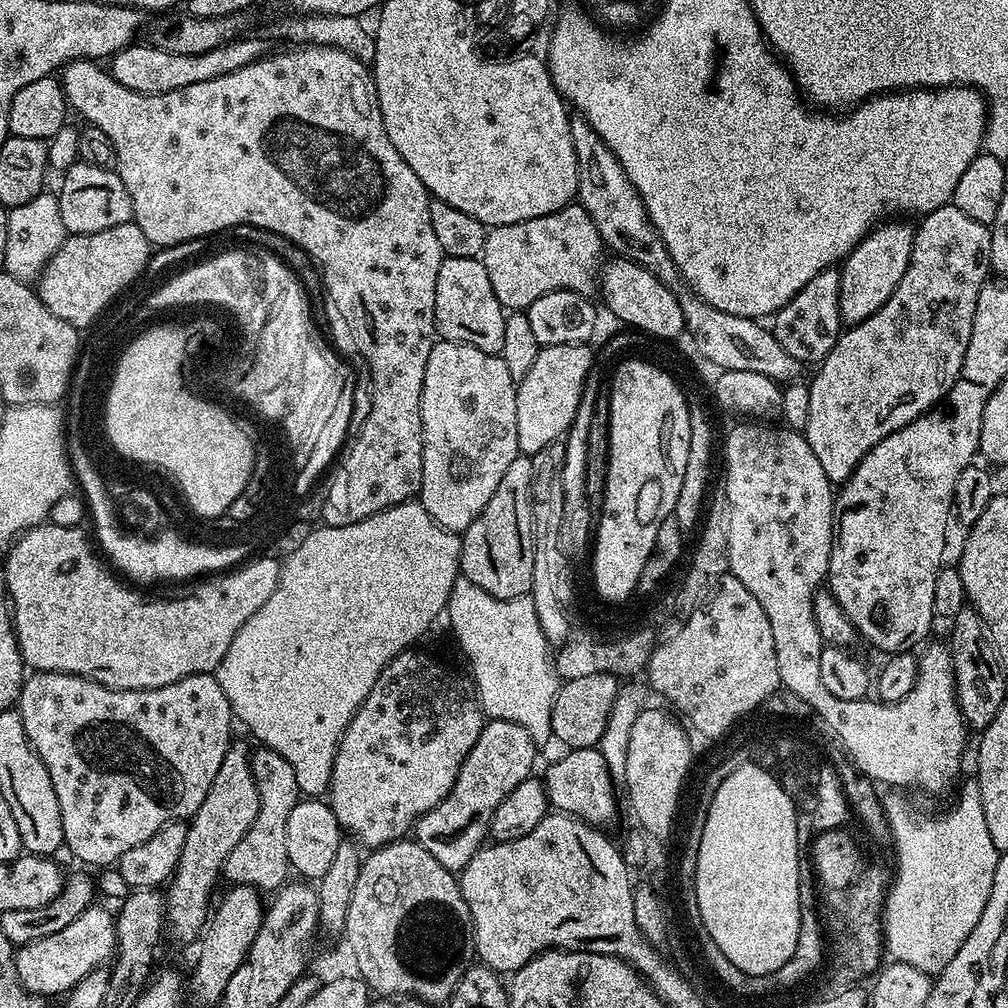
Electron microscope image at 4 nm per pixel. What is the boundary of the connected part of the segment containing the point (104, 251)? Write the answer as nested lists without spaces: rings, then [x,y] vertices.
[[[135,222],[114,226],[110,230],[98,230],[98,234],[68,236],[64,245],[54,254],[54,258],[50,258],[48,265],[40,271],[38,281],[40,301],[46,306],[46,310],[50,310],[50,314],[58,314],[58,318],[70,322],[78,330],[84,330],[87,324],[95,325],[106,306],[105,300],[108,300],[125,280],[131,279],[136,269],[150,264],[148,251],[150,245],[146,234],[142,234],[142,230]]]

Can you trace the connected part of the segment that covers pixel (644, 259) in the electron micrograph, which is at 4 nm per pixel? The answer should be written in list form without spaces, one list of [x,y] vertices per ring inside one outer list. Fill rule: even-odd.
[[[583,118],[570,119],[570,138],[574,138],[574,154],[578,158],[578,202],[590,214],[590,222],[594,222],[602,242],[612,248],[617,257],[633,260],[638,266],[650,270],[666,290],[678,298],[678,306],[682,306],[684,332],[692,339],[696,352],[704,360],[709,360],[716,370],[743,373],[749,376],[762,375],[766,379],[775,380],[780,386],[793,383],[802,371],[801,365],[774,338],[771,327],[764,328],[759,319],[738,314],[726,314],[726,310],[718,310],[701,300],[700,295],[684,281],[678,266],[674,266],[674,258],[670,258],[668,247],[650,222],[646,206],[630,178],[626,178],[626,170],[610,146],[602,142],[602,138]]]

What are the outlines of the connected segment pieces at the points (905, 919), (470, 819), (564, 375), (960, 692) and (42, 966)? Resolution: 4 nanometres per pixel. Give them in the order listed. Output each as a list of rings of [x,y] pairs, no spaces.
[[[972,778],[962,784],[959,785],[960,801],[945,816],[936,816],[933,820],[919,820],[908,809],[899,791],[889,791],[889,796],[887,793],[883,797],[888,832],[896,843],[894,879],[884,900],[884,946],[893,961],[909,963],[929,974],[942,971],[950,958],[962,950],[962,942],[970,938],[970,930],[978,926],[978,918],[982,918],[982,910],[986,910],[990,898],[990,886],[994,886],[994,870],[1000,861],[994,838],[990,838],[990,830],[986,827],[980,785]]]
[[[488,720],[478,734],[478,742],[474,742],[474,750],[462,764],[458,778],[446,794],[446,798],[434,810],[430,810],[417,820],[414,839],[422,845],[446,870],[454,874],[463,872],[470,858],[480,851],[490,832],[494,810],[526,777],[533,775],[536,764],[538,746],[522,730],[522,726],[514,726],[514,722]]]
[[[588,344],[541,347],[534,366],[530,366],[530,374],[516,386],[518,446],[523,455],[532,457],[542,446],[550,446],[550,442],[565,435],[574,422],[593,357],[593,349]]]
[[[965,606],[954,619],[952,628],[952,673],[956,679],[956,701],[960,707],[960,713],[964,715],[964,722],[969,729],[982,730],[994,722],[994,716],[1006,699],[1004,692],[1004,680],[999,667],[988,661],[984,653],[984,640],[986,644],[986,629],[976,614],[976,609]]]
[[[93,906],[74,918],[70,926],[58,930],[58,934],[46,934],[46,938],[19,945],[15,949],[18,978],[33,997],[59,997],[71,992],[95,968],[105,967],[113,959],[117,948],[115,915],[104,908]]]

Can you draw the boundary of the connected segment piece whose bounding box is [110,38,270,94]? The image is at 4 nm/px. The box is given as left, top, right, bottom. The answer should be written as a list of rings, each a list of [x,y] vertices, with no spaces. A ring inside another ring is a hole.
[[[233,39],[214,50],[206,50],[206,54],[170,54],[161,48],[152,47],[147,42],[133,42],[111,57],[112,79],[142,94],[166,94],[170,90],[182,90],[182,86],[194,86],[194,82],[210,82],[210,78],[234,74],[234,70],[242,70],[242,66],[250,66],[254,61],[269,55],[270,44],[267,39],[240,39]]]

